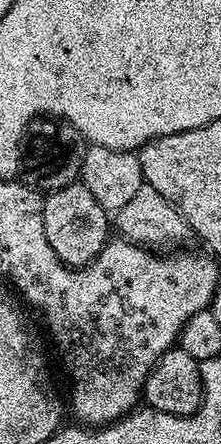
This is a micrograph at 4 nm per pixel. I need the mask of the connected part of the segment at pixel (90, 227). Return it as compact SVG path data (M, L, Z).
M80 180L67 184L65 188L48 191L43 198L43 232L47 232L47 244L59 256L64 266L86 266L110 241L110 215L101 207L99 200Z

